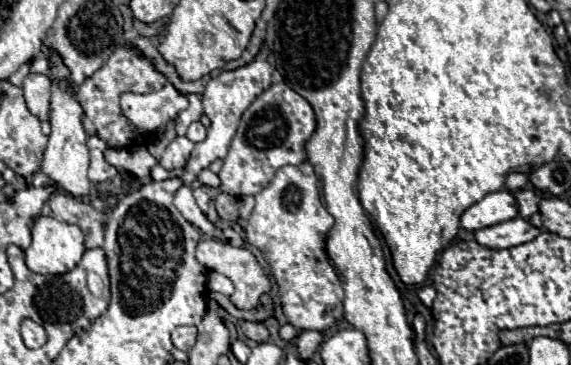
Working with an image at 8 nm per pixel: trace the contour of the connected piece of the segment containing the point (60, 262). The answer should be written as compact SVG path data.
M37 217L31 229L31 245L25 251L25 263L33 273L39 275L63 275L71 271L85 253L85 235L79 227L71 223L57 221L55 217Z

